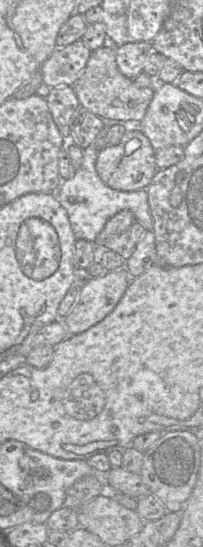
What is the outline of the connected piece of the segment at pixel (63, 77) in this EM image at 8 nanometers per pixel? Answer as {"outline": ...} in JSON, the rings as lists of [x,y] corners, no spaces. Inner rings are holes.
{"outline":[[[82,40],[56,48],[39,69],[42,83],[50,88],[73,86],[85,69],[91,53]]]}

